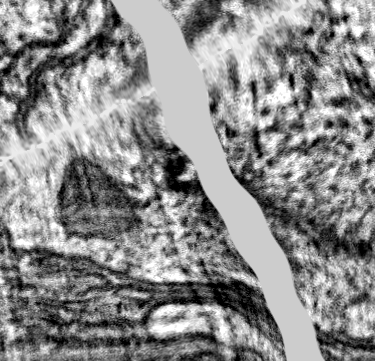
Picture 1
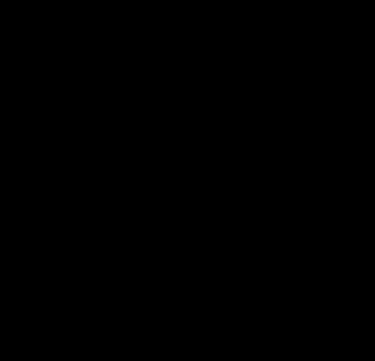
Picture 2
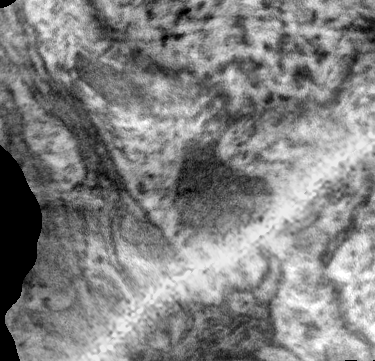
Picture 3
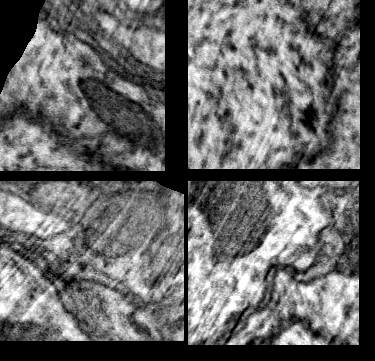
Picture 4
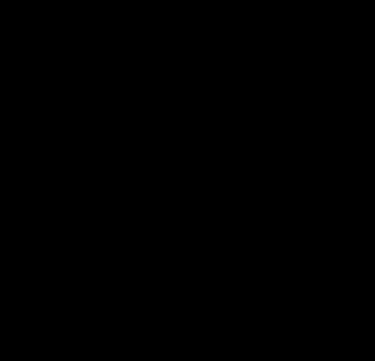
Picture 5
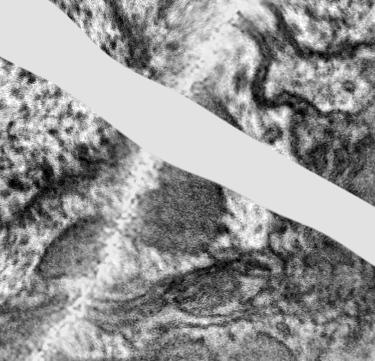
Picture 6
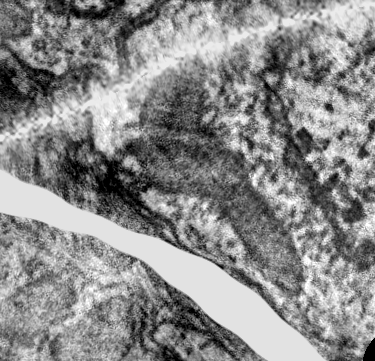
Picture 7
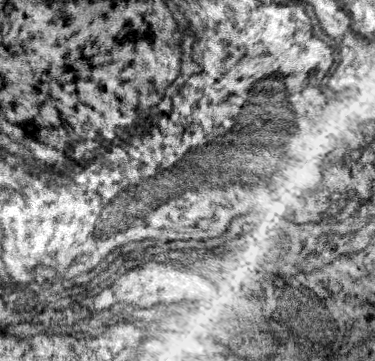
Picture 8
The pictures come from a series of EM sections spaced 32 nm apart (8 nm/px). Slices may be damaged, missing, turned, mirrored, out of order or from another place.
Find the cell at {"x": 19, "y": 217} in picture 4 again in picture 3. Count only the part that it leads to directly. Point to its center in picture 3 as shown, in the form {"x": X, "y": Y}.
{"x": 49, "y": 141}

